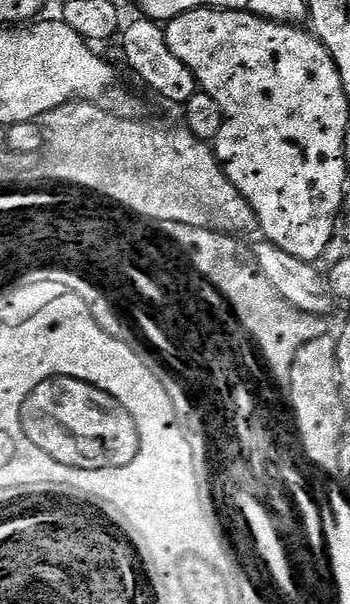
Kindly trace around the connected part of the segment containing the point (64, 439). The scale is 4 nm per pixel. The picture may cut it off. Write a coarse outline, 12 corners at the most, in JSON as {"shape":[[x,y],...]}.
{"shape":[[46,382],[26,432],[57,462],[124,468],[128,415],[78,382]]}

